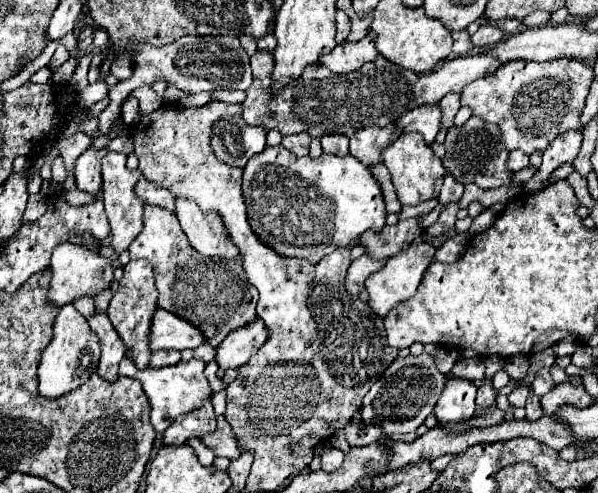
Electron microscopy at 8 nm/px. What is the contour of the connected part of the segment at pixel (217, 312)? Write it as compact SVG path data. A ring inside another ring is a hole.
M145 204L143 230L131 242L129 256L131 260L145 258L153 264L155 286L159 290L159 308L195 324L211 346L219 346L229 332L243 328L257 318L255 306L259 294L255 292L255 286L247 282L241 256L235 260L213 260L195 252L173 212Z

